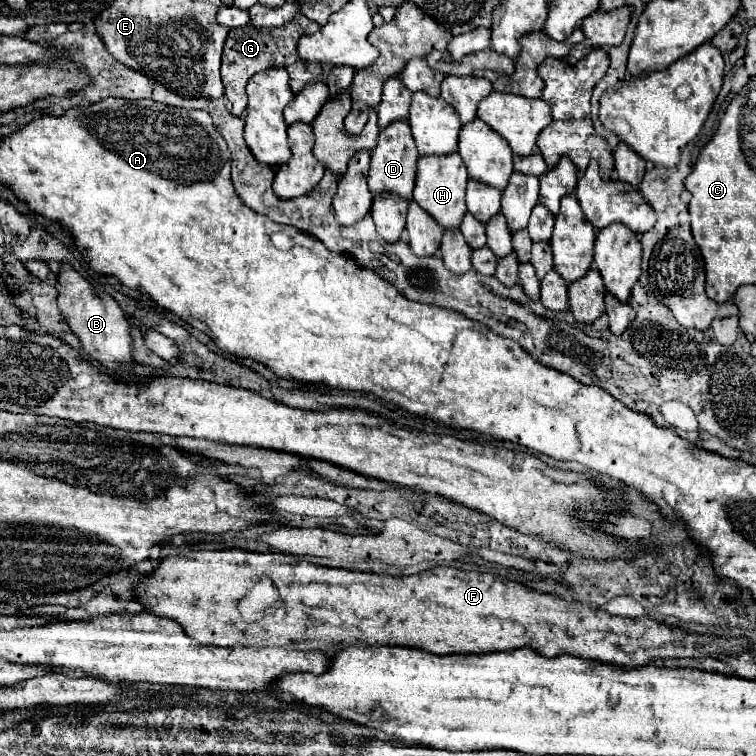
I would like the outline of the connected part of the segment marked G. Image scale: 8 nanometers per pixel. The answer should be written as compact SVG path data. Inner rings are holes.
M296 16L298 22L286 22L282 26L276 26L276 28L256 28L254 24L246 24L246 26L240 26L240 28L232 28L228 32L228 38L224 42L224 52L222 52L222 82L224 82L224 96L230 100L232 104L232 112L236 116L242 116L244 108L246 108L246 84L248 80L260 72L260 70L266 70L266 68L286 68L288 74L290 74L290 88L294 94L298 94L308 82L312 80L324 80L324 72L322 72L322 66L318 62L308 62L304 58L300 58L296 46L298 46L298 40L304 36L304 34L312 34L316 32L320 26L308 18L300 18Z

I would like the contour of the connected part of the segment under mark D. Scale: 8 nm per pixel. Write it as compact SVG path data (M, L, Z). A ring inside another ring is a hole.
M396 120L388 124L384 130L378 134L378 144L372 150L372 162L370 162L370 172L368 172L368 186L372 192L382 192L390 190L396 194L402 194L406 198L412 198L412 188L414 188L414 178L416 178L416 160L418 160L418 150L414 146L414 138L410 138L410 126L406 120Z

